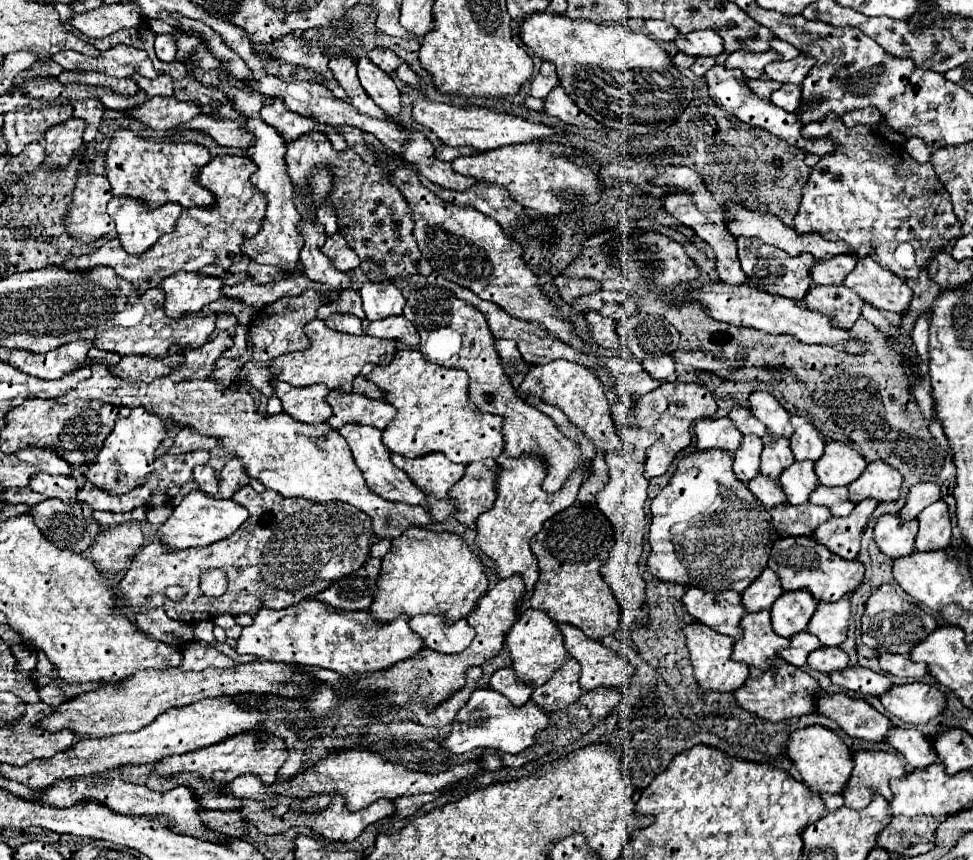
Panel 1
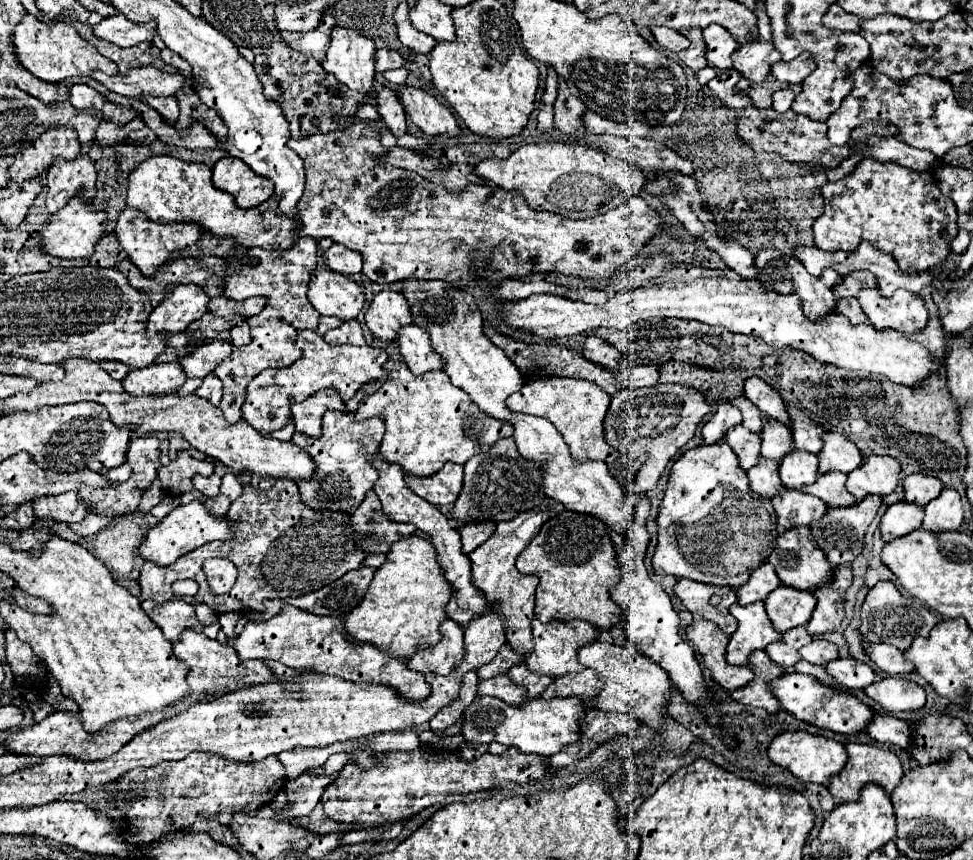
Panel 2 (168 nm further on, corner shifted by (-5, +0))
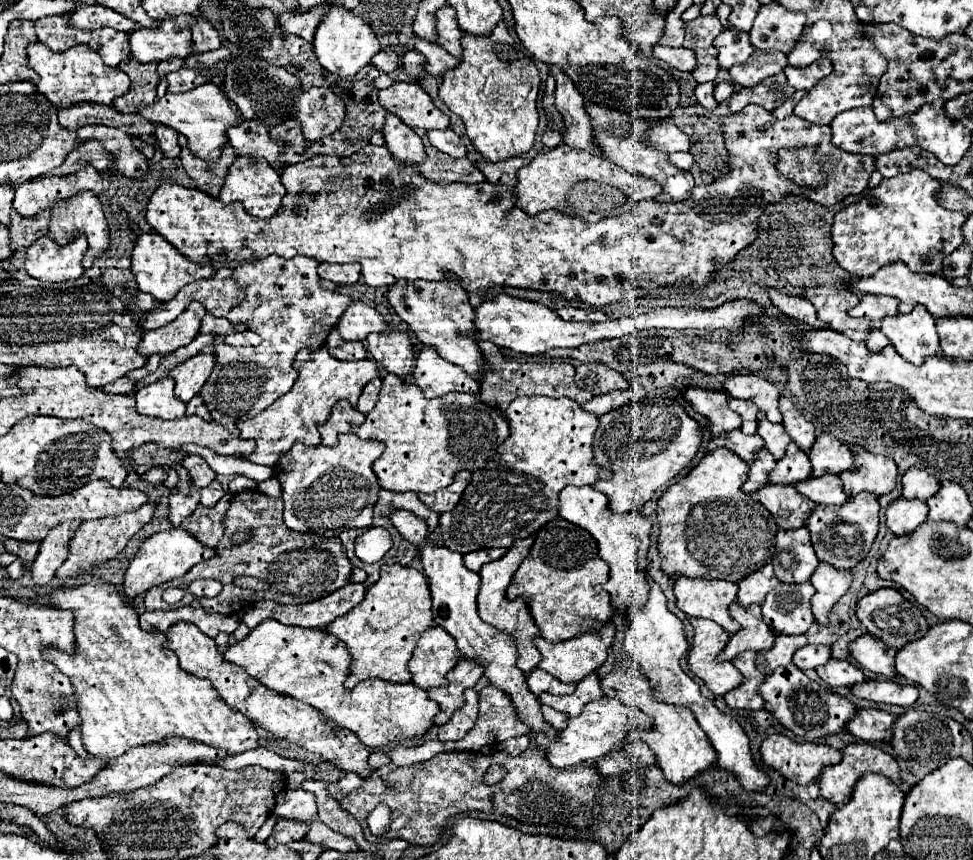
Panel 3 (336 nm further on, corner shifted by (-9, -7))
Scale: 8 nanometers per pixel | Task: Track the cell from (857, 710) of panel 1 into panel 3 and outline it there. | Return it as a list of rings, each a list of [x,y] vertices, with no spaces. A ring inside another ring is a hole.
[[[795,664],[781,666],[773,674],[769,674],[765,678],[765,682],[761,684],[759,694],[767,702],[767,710],[771,710],[771,714],[785,728],[789,728],[797,736],[803,736],[809,742],[845,730],[847,722],[851,722],[853,716],[857,714],[855,704],[851,704],[847,698],[841,698],[839,694],[833,694],[831,690],[819,686],[817,682],[807,678]]]

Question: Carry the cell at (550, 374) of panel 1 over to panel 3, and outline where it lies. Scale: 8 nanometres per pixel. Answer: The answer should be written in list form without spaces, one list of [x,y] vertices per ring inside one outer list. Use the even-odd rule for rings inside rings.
[[[549,396],[517,398],[509,404],[505,414],[509,420],[509,438],[503,446],[499,446],[497,454],[485,468],[473,472],[473,478],[465,488],[465,494],[475,500],[475,506],[463,506],[463,502],[459,502],[453,510],[439,518],[439,544],[459,554],[493,546],[509,548],[517,538],[527,538],[531,532],[539,530],[545,522],[557,516],[557,494],[563,486],[595,484],[597,480],[611,476],[593,462],[593,434],[599,428],[599,416],[583,410],[575,400]]]

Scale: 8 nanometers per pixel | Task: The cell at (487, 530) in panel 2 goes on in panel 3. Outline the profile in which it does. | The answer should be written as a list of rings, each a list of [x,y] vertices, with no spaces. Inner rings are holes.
[[[483,548],[483,550],[475,550],[475,552],[469,552],[463,556],[465,560],[465,566],[471,568],[473,572],[479,572],[479,568],[485,564],[485,562],[491,562],[491,560],[497,560],[505,554],[507,550],[505,548]]]

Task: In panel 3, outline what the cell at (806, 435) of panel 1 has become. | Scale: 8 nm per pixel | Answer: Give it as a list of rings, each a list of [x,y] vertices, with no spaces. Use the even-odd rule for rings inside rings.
[[[789,398],[779,400],[779,410],[783,414],[783,426],[785,426],[787,434],[791,436],[791,440],[801,450],[809,452],[815,442],[815,426],[801,416],[801,412],[795,408],[795,404]]]

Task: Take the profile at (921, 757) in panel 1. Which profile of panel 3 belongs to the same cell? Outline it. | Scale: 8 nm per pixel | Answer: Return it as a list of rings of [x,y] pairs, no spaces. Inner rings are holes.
[[[859,710],[847,724],[847,730],[865,742],[889,742],[893,736],[893,722],[895,716],[885,710]]]

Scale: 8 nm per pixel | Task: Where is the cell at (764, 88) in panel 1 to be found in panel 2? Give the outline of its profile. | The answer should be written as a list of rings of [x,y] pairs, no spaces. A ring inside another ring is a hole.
[[[743,79],[737,83],[737,91],[743,91],[745,95],[749,95],[753,107],[757,107],[757,109],[771,107],[771,93],[773,91],[764,87],[763,83],[751,83],[751,81]]]

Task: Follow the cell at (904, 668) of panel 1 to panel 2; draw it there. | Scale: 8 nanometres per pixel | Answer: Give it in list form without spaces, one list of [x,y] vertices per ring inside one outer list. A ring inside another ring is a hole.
[[[865,643],[863,651],[881,671],[889,675],[907,675],[913,671],[913,663],[909,663],[899,649],[887,643]]]

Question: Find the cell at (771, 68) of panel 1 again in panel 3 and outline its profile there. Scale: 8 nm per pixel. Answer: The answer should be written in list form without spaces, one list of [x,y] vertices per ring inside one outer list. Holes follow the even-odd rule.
[[[817,60],[805,68],[793,68],[793,66],[787,66],[785,70],[785,76],[789,80],[789,84],[795,88],[795,90],[809,90],[813,88],[821,78],[825,78],[827,74],[831,74],[831,62],[827,60]]]

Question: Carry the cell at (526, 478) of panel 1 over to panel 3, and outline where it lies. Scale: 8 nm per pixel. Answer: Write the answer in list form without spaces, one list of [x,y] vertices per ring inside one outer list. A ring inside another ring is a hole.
[[[531,534],[525,540],[517,540],[513,546],[509,546],[509,550],[507,550],[505,556],[501,556],[499,560],[493,560],[493,562],[483,564],[481,570],[479,570],[481,590],[479,590],[479,596],[477,596],[477,608],[479,608],[481,620],[487,622],[487,624],[491,624],[491,626],[495,626],[495,628],[499,628],[499,630],[505,630],[505,632],[513,634],[513,638],[517,642],[517,650],[519,650],[517,666],[525,674],[529,674],[539,664],[539,650],[535,648],[535,642],[533,642],[535,636],[539,636],[539,628],[533,622],[531,610],[527,608],[527,602],[523,598],[513,598],[513,600],[507,598],[507,586],[509,586],[515,570],[519,568],[521,560],[529,554],[533,542],[535,542],[535,534]]]

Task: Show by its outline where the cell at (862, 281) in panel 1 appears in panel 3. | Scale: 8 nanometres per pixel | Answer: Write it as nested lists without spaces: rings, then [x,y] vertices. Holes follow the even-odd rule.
[[[915,306],[909,314],[887,316],[881,320],[879,328],[911,364],[921,364],[925,356],[937,354],[939,350],[935,318],[923,306]]]

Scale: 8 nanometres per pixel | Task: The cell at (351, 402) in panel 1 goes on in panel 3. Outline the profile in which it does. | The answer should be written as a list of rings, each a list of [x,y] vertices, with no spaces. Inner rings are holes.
[[[353,432],[339,434],[339,444],[335,448],[305,448],[305,444],[295,442],[293,448],[273,466],[273,476],[283,488],[283,520],[287,528],[331,538],[347,528],[371,526],[373,506],[381,488],[373,472],[373,462],[383,450],[383,442],[361,440]]]

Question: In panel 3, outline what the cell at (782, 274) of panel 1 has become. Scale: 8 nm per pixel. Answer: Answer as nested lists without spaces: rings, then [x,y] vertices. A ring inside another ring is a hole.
[[[827,286],[801,288],[803,298],[807,298],[817,308],[817,318],[839,334],[849,336],[851,340],[867,340],[867,330],[873,328],[861,318],[849,316],[849,308],[855,306],[857,296],[851,290],[837,290]]]

